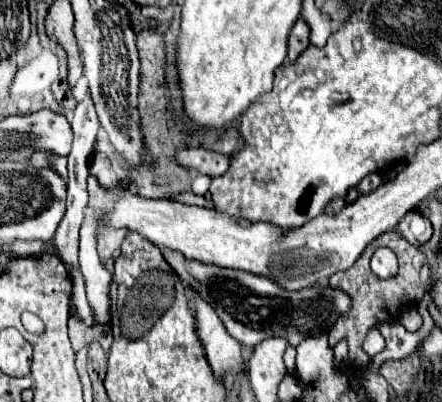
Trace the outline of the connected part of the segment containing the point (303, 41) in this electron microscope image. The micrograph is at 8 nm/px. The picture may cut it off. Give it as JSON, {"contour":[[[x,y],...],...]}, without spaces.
{"contour":[[[299,19],[299,21],[293,25],[291,33],[289,33],[289,55],[287,55],[287,59],[289,59],[289,61],[295,61],[295,59],[299,57],[299,53],[301,53],[307,45],[309,45],[309,25],[307,25],[303,19]]]}

